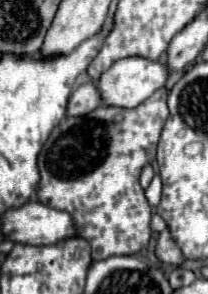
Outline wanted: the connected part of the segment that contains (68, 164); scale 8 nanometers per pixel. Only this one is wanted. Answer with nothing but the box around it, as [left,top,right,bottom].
[37,88,167,260]

